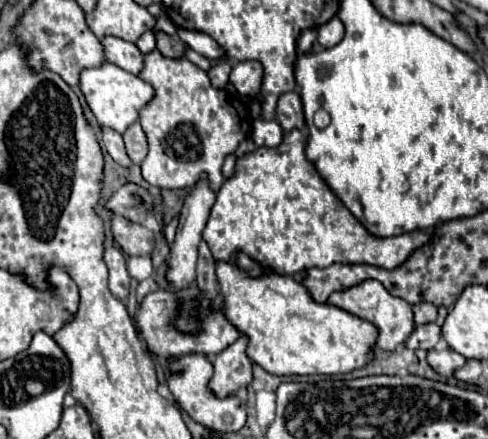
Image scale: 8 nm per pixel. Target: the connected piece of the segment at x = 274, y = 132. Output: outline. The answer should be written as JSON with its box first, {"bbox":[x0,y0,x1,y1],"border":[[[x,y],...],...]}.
{"bbox":[251,120,283,148],"border":[[[255,120],[251,138],[257,148],[261,146],[275,148],[283,140],[283,128],[277,124],[277,120]]]}

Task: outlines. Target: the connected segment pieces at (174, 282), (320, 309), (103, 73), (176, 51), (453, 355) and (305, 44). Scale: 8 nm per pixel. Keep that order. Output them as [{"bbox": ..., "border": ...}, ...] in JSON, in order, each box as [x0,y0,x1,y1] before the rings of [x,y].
[{"bbox":[167,176,215,288],"border":[[[203,176],[197,186],[189,192],[189,196],[183,202],[181,208],[181,220],[179,220],[179,228],[177,228],[177,236],[175,242],[171,244],[171,258],[169,258],[169,270],[167,270],[167,280],[171,282],[171,288],[185,288],[189,284],[195,282],[195,266],[197,266],[197,246],[201,242],[201,232],[207,224],[209,212],[215,204],[215,192],[209,188],[207,178]]]},{"bbox":[217,254,379,374],"border":[[[245,254],[237,256],[237,266],[217,262],[217,282],[221,286],[227,320],[249,336],[247,356],[269,374],[347,374],[367,366],[375,358],[379,336],[375,324],[333,304],[317,304],[305,286],[289,276],[263,270]]]},{"bbox":[79,62,155,134],"border":[[[105,62],[99,68],[89,68],[89,70],[81,72],[79,88],[81,88],[91,112],[95,114],[97,122],[119,134],[123,134],[133,122],[139,120],[139,110],[155,96],[155,90],[151,84],[147,84],[145,80],[141,80],[139,76],[135,76],[131,72],[125,72],[123,68],[119,68],[111,62]]]},{"bbox":[157,34,187,58],"border":[[[159,34],[157,36],[157,50],[165,56],[165,58],[185,58],[185,50],[187,50],[187,46],[179,40],[179,46],[173,46],[173,40],[171,40],[171,36],[167,36],[167,34]]]},{"bbox":[429,350,467,378],"border":[[[429,350],[429,364],[431,364],[431,368],[437,372],[437,374],[441,374],[441,376],[445,376],[445,378],[451,378],[453,374],[455,374],[455,370],[459,370],[467,360],[461,356],[461,354],[457,354],[457,352],[453,352],[453,350],[441,350],[441,352],[437,352],[437,350]]]},{"bbox":[297,28,317,54],"border":[[[313,28],[301,32],[301,36],[299,36],[299,40],[297,40],[297,52],[299,52],[299,54],[307,54],[307,52],[311,50],[311,44],[315,42],[315,38],[317,38],[317,32],[315,32]]]}]

